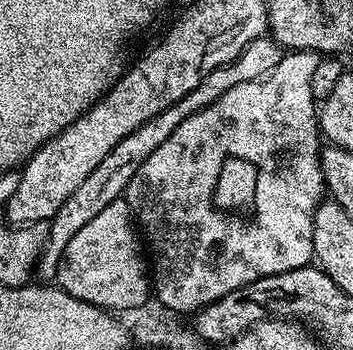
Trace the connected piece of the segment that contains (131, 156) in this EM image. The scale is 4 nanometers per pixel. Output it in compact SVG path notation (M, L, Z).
M172 109L158 111L158 115L154 115L154 119L146 119L146 123L142 123L142 127L130 131L130 135L126 135L126 139L122 139L122 143L114 146L102 158L102 163L98 163L98 167L94 167L94 171L90 171L90 175L86 175L86 180L74 191L74 195L70 195L70 199L66 199L66 203L62 203L62 207L58 207L58 211L48 222L46 247L36 264L35 276L41 282L48 283L55 278L60 262L64 259L66 243L70 243L70 239L74 239L74 235L78 235L78 231L82 231L82 227L86 227L86 223L90 223L90 219L94 219L94 215L99 215L105 207L110 207L110 203L119 201L125 196L131 179L142 167L142 163L145 163L146 159L149 159L150 155L153 155L154 151L157 151L158 147L166 142L166 139L170 139L174 124L173 115Z

